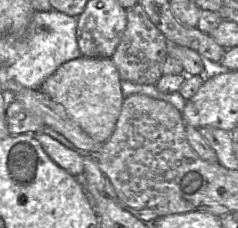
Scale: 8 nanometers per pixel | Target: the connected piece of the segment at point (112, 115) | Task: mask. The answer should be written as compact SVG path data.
M81 56L65 62L42 83L40 90L62 105L67 114L96 142L104 144L111 137L124 100L121 78L111 58Z

